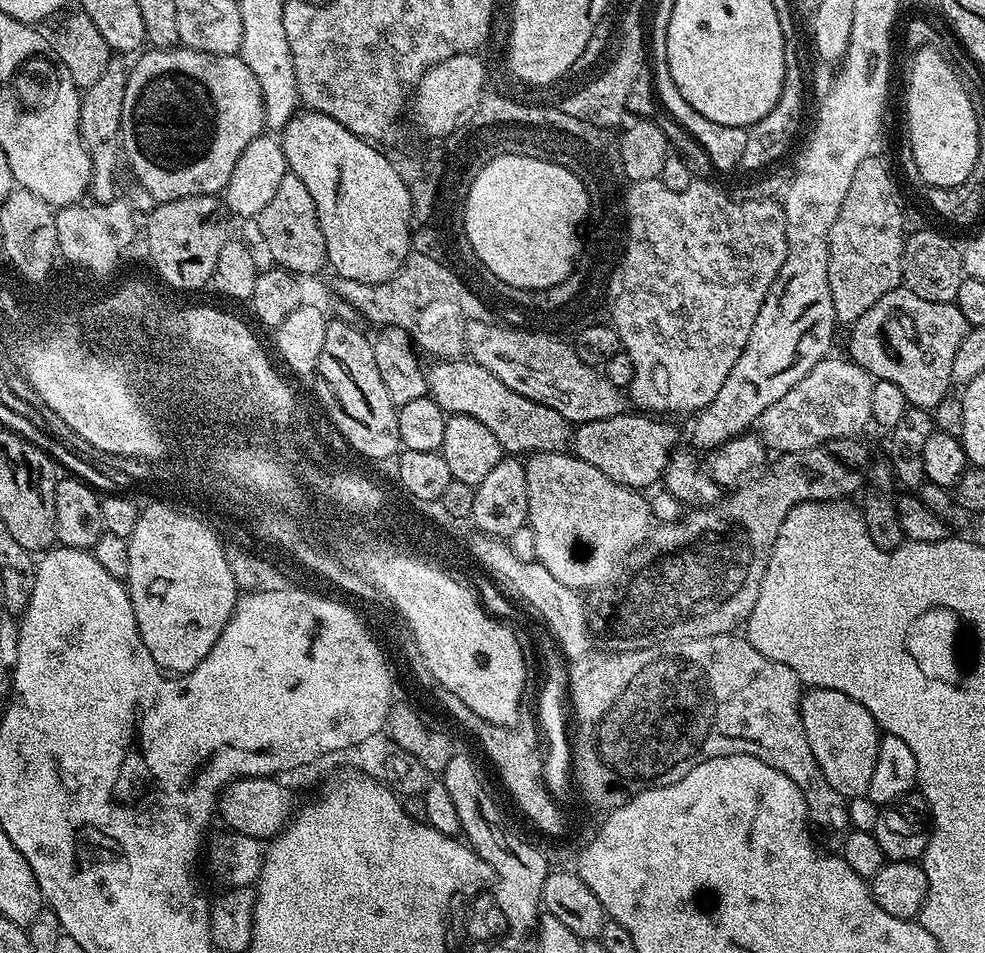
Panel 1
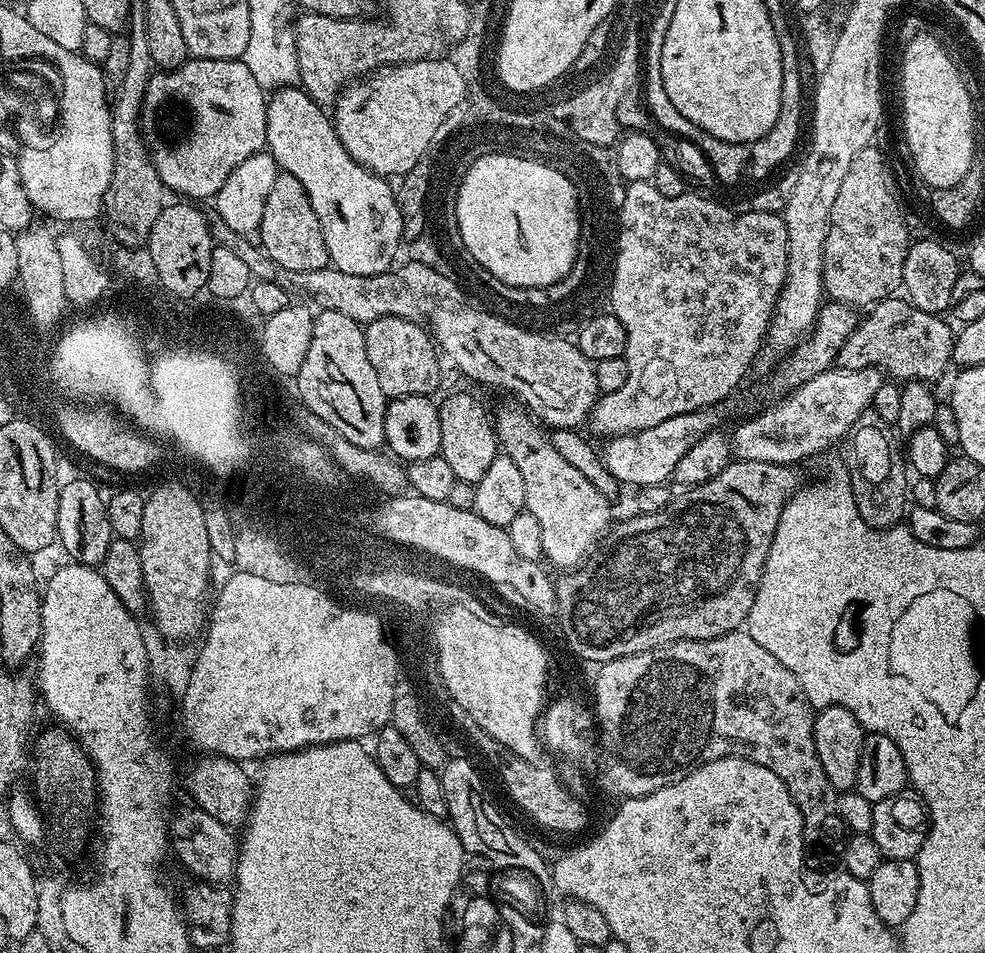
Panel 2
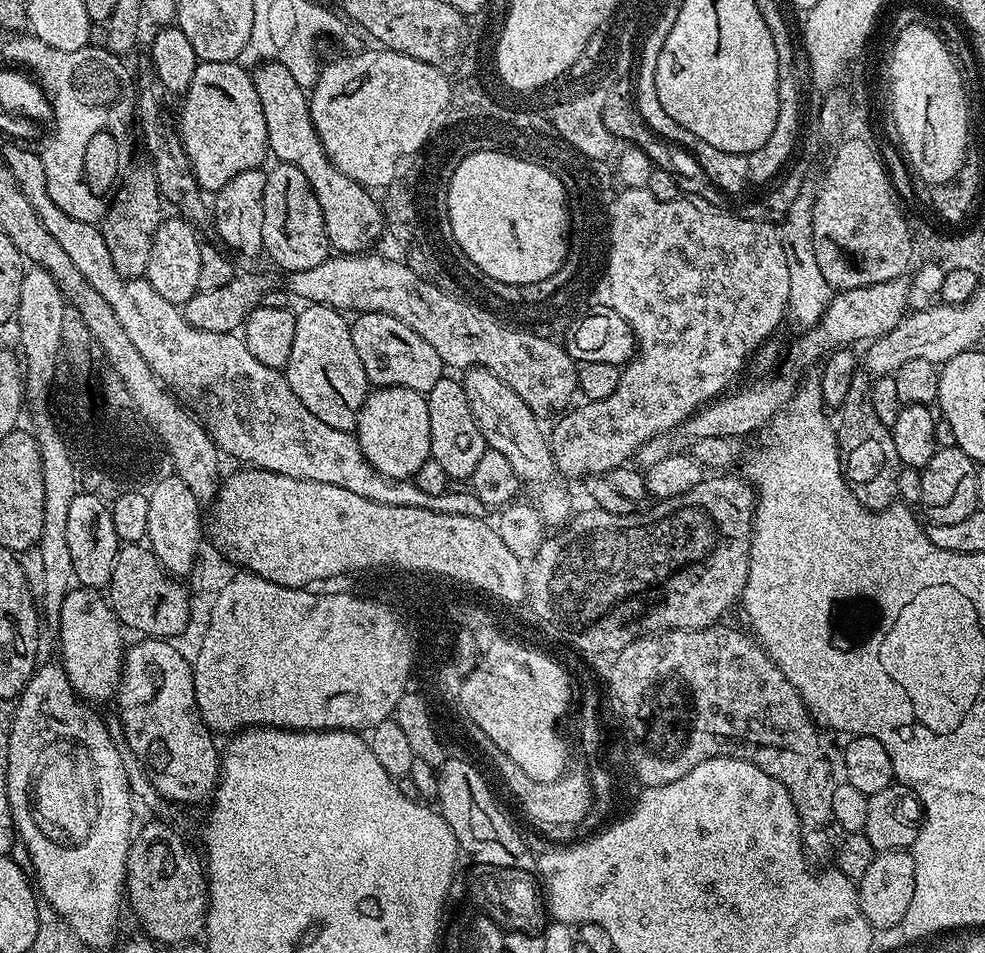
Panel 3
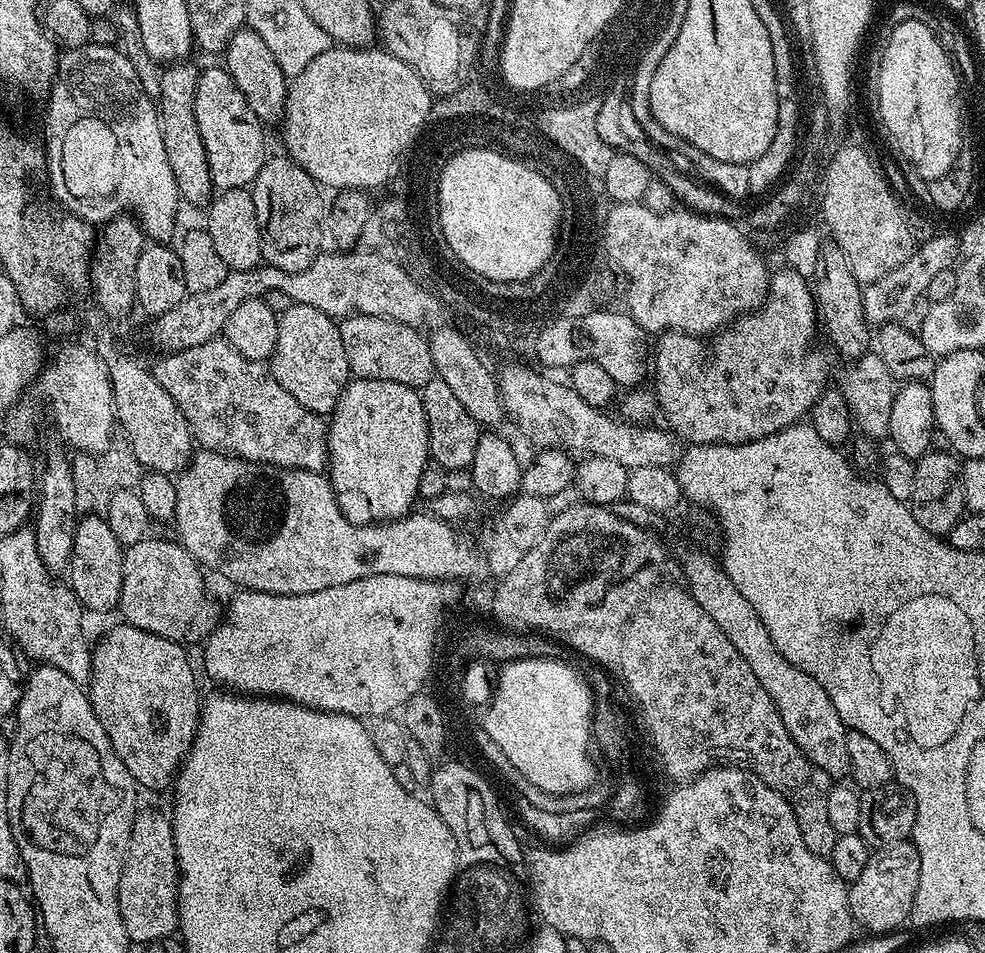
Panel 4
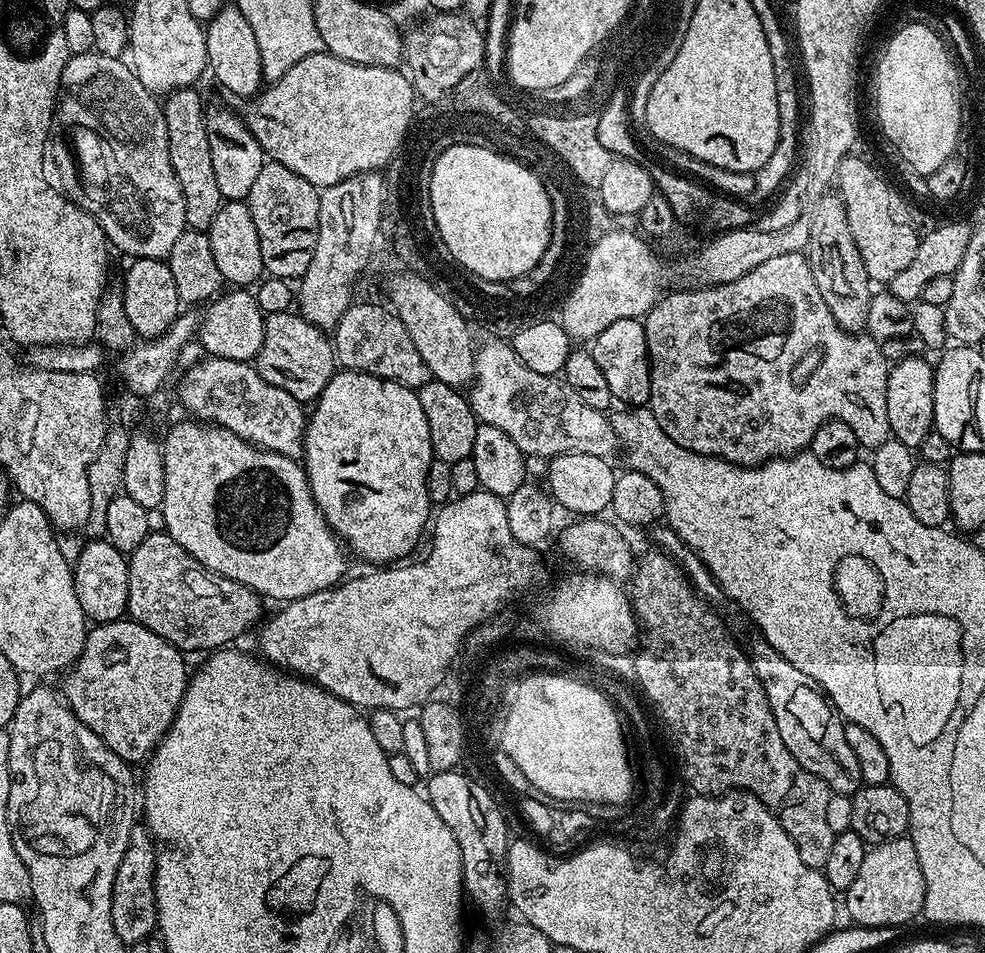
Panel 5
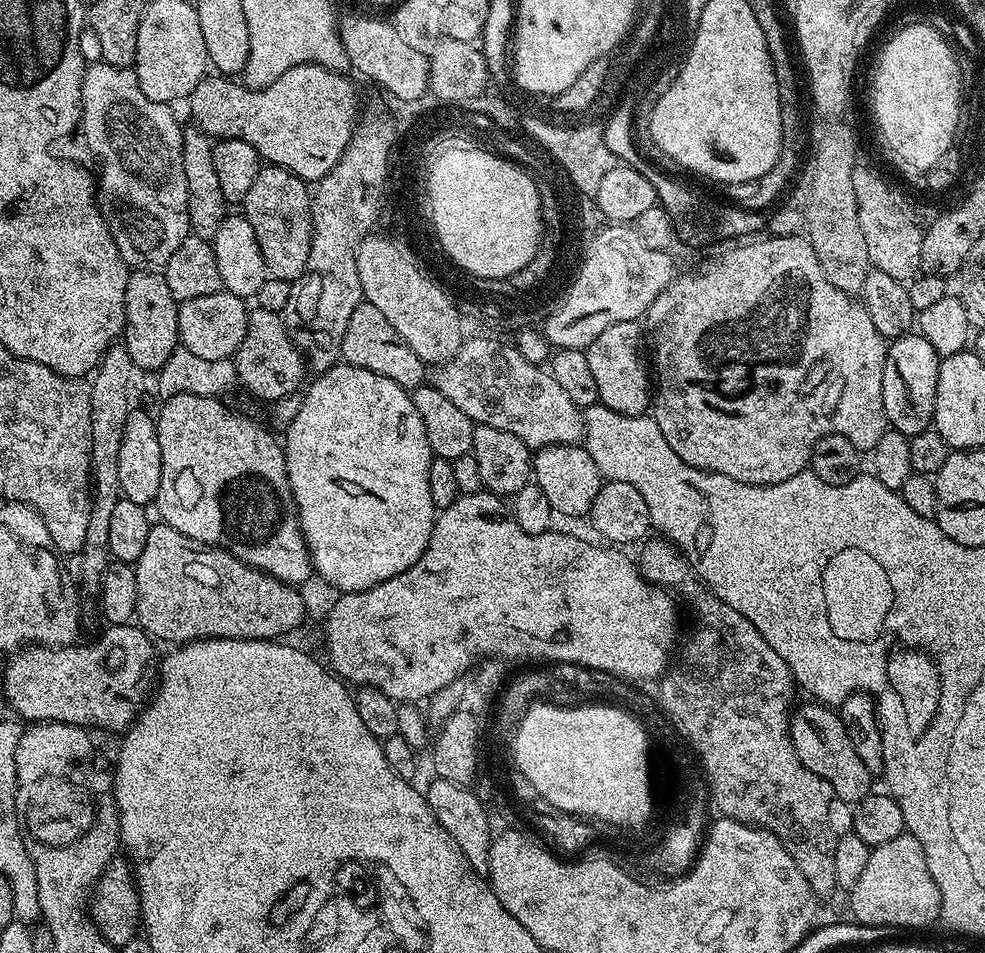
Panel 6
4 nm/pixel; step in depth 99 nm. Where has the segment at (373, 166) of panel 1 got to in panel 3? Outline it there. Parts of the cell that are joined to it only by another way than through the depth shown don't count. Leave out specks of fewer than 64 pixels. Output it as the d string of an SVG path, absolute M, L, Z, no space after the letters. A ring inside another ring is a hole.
M276 60L261 63L257 68L260 69L252 72L252 81L254 90L258 90L258 102L262 102L262 114L266 114L269 153L273 157L276 155L279 163L298 166L298 170L306 174L306 182L310 182L318 198L318 206L322 206L329 245L340 254L367 253L374 242L376 228L380 228L381 201L375 200L369 189L346 178L346 174L330 162L310 118L309 93L294 82L290 70Z

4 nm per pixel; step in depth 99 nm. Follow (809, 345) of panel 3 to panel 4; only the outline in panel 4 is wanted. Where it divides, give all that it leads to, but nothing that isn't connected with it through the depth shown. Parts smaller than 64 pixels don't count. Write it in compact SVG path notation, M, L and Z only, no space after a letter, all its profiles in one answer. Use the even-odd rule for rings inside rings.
M950 239L933 240L931 244L925 244L917 253L909 265L894 266L890 274L878 278L873 284L863 285L864 313L869 325L898 324L907 321L907 317L913 315L914 306L921 303L927 297L929 281L936 272L952 267L952 255L955 245Z

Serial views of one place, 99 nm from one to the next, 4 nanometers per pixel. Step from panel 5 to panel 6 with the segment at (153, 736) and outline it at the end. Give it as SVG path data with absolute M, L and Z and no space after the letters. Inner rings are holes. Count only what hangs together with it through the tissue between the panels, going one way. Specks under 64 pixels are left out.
M131 623L105 629L104 637L93 644L80 642L63 648L25 646L11 653L2 688L9 709L24 722L74 724L85 730L109 728L117 734L131 728L150 692L148 671L154 668L154 644L143 628Z

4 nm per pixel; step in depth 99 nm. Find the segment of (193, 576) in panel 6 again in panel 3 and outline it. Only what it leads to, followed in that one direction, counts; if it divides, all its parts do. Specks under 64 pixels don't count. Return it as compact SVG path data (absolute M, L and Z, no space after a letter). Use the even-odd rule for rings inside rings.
M143 543L124 544L120 553L116 556L114 574L112 575L112 581L108 583L106 596L110 601L112 611L116 613L116 619L120 621L125 629L133 628L134 631L140 632L136 634L144 638L171 638L179 635L188 622L190 592L188 588L186 590L180 584L183 583L177 577L169 576L164 571L151 548Z

